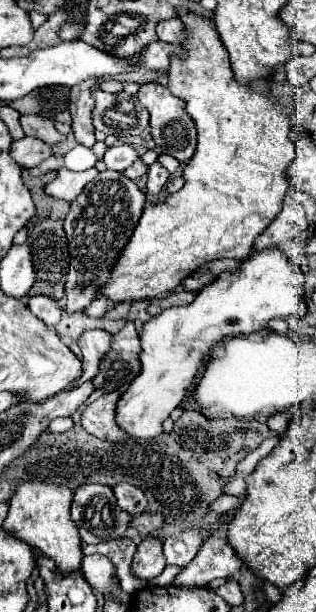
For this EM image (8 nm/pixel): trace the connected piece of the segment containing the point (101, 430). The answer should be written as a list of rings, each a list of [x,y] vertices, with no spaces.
[[[120,391],[104,393],[84,409],[82,427],[90,435],[106,441],[124,441],[128,437],[114,423],[114,409],[116,409],[118,397],[120,397]]]

